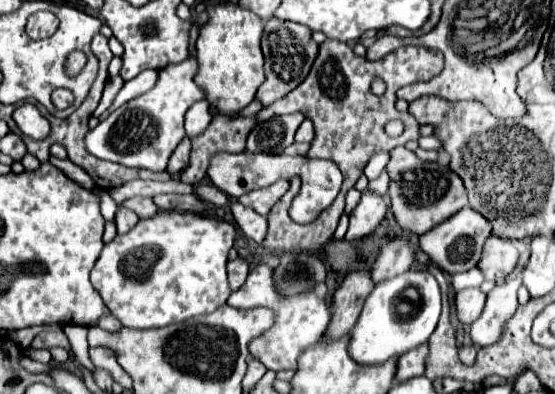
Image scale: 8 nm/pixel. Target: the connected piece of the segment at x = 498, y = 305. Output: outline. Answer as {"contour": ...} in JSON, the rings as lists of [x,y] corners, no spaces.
{"contour":[[[510,278],[502,284],[496,284],[486,298],[486,308],[482,316],[472,324],[470,336],[476,346],[488,346],[500,340],[504,322],[516,312],[518,300],[516,292],[522,286],[520,278]]]}

